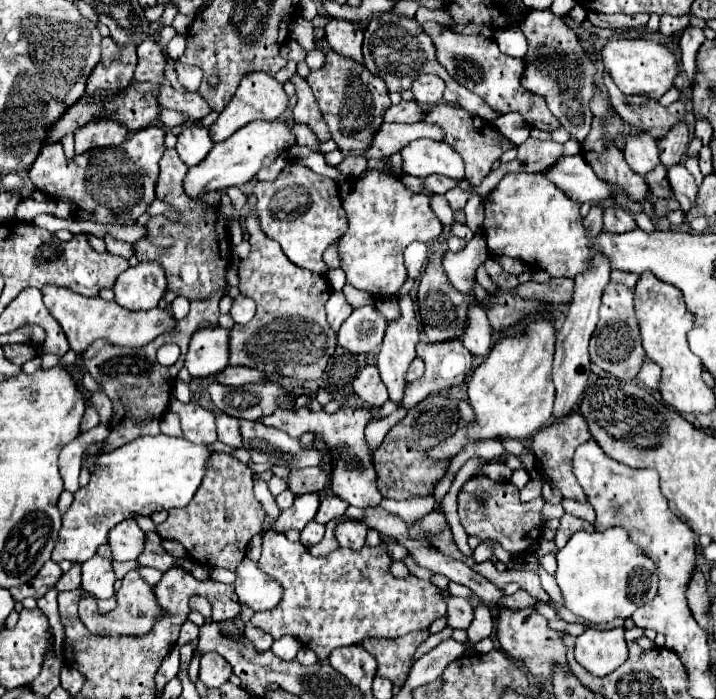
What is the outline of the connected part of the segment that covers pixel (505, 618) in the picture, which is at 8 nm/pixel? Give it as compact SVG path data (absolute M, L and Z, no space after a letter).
M532 606L524 610L510 610L510 608L500 608L500 618L498 618L498 640L502 650L516 662L522 664L524 670L528 670L534 676L540 678L550 678L552 668L550 662L560 662L568 670L566 662L566 646L562 642L560 632L548 628L548 620L538 614Z

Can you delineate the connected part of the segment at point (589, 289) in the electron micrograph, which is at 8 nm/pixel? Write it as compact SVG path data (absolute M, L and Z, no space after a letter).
M592 254L592 270L586 274L576 274L574 278L574 294L570 300L570 310L564 320L564 326L556 332L556 354L554 354L554 386L556 386L556 402L554 402L554 420L562 420L576 406L580 394L586 388L590 378L590 358L588 358L588 342L598 324L598 308L604 286L610 282L610 266L608 258L600 258L600 254Z

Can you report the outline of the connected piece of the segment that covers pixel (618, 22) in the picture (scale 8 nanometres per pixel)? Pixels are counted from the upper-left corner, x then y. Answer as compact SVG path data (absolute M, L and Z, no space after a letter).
M590 12L588 20L598 28L634 28L648 22L648 14L596 14Z

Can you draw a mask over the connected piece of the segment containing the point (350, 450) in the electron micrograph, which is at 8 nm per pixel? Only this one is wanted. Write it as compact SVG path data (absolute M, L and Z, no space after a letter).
M300 408L296 412L276 410L276 414L260 418L260 422L264 426L280 428L294 438L302 436L304 432L320 434L336 458L334 472L332 472L332 484L330 484L332 492L352 506L366 508L366 506L378 506L382 500L382 494L376 488L376 472L374 472L374 464L372 464L372 452L368 450L368 444L364 438L364 428L370 418L372 418L372 412L366 408L354 408L354 410L342 408L336 414L326 414L324 410L308 412L308 408Z

